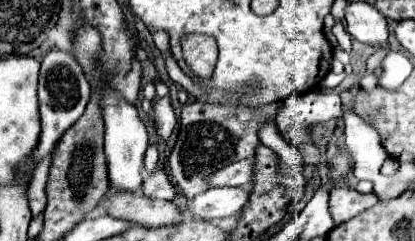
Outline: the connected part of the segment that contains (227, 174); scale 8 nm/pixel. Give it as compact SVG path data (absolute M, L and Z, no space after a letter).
M249 159L245 161L237 161L237 163L231 163L229 167L223 167L215 173L211 173L207 177L207 183L209 183L209 189L221 189L221 187L243 187L247 189L247 199L249 197L249 191L251 187L248 186L250 182L253 183L253 163Z

